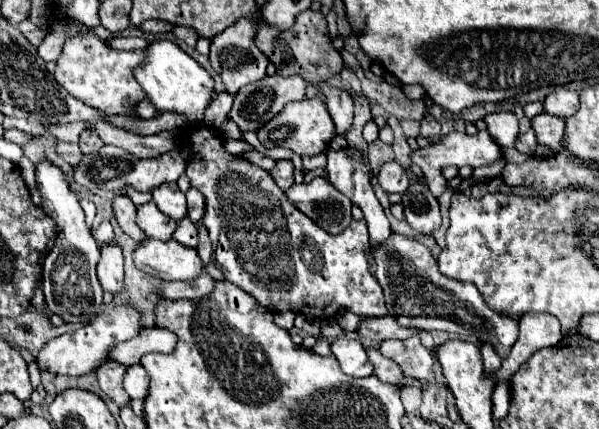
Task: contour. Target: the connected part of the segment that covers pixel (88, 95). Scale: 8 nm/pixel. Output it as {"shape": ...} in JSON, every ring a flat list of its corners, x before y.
{"shape":[[93,34,73,36,65,42,63,54,57,60,55,78,57,82,87,106,101,110,103,114,127,114,133,116,133,106,145,98,141,86,133,78,133,68,145,58,143,50,137,52,115,52,109,50,103,40]]}

